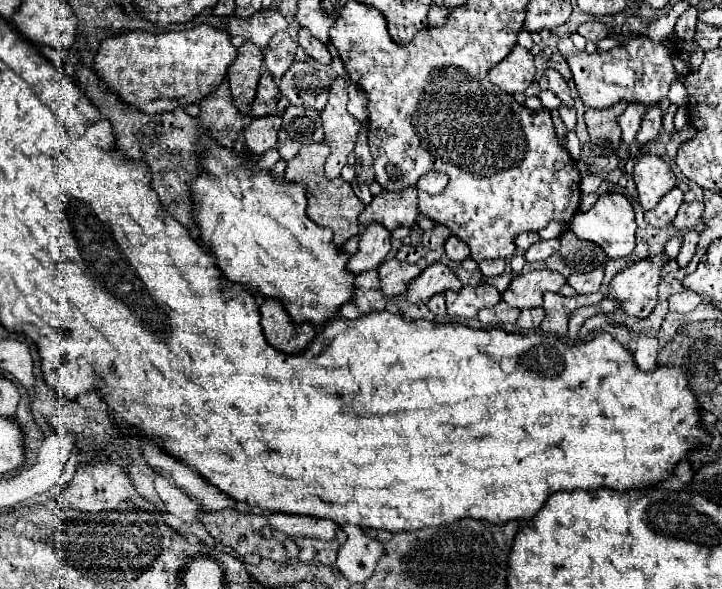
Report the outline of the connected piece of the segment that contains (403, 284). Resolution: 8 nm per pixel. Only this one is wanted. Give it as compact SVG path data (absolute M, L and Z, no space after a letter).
M397 259L383 261L379 265L379 281L381 281L381 291L387 293L387 297L399 297L407 291L409 283L413 277L419 275L419 267L411 263L403 263Z

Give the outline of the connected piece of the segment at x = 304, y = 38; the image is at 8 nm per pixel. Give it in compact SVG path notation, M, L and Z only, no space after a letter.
M299 29L299 43L301 43L301 47L305 49L305 53L307 53L309 57L313 57L315 61L327 63L327 65L333 61L327 45L321 43L321 41L317 41L317 39L313 39L313 35L309 35L309 31Z

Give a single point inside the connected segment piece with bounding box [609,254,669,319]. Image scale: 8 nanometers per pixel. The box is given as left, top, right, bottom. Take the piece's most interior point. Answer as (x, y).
(635, 288)

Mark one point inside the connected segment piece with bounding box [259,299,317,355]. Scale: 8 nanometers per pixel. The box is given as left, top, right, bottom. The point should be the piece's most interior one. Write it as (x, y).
(282, 332)

